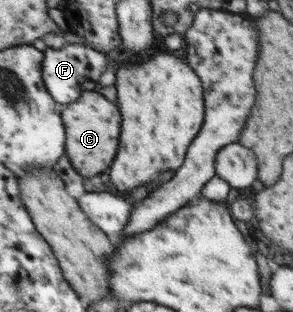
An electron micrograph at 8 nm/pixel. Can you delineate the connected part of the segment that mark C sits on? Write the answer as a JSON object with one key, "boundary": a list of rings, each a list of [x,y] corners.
{"boundary":[[[85,92],[77,104],[65,106],[65,132],[69,132],[69,162],[77,174],[91,178],[103,172],[117,150],[119,136],[119,112],[97,92]]]}

